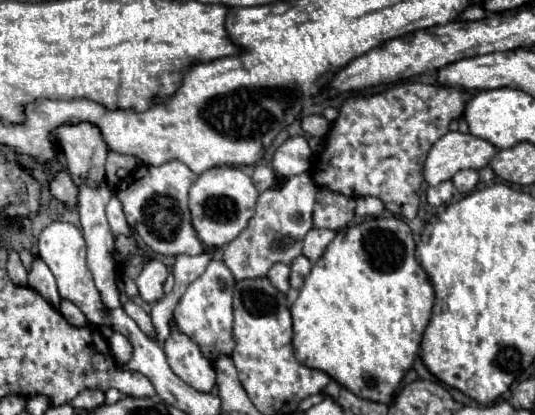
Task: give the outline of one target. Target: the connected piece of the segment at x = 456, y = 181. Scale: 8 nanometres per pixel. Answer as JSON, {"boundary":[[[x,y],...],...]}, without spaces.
{"boundary":[[[461,170],[461,172],[457,172],[457,174],[453,176],[453,186],[455,186],[459,192],[467,194],[467,192],[475,190],[477,180],[479,180],[479,174],[477,174],[475,170]]]}

